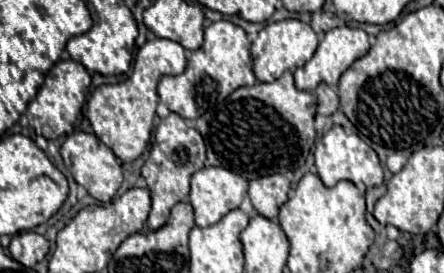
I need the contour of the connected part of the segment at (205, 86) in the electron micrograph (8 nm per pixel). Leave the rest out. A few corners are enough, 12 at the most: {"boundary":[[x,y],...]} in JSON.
{"boundary":[[212,22],[178,76],[162,76],[160,102],[198,118],[252,86],[250,40]]}

